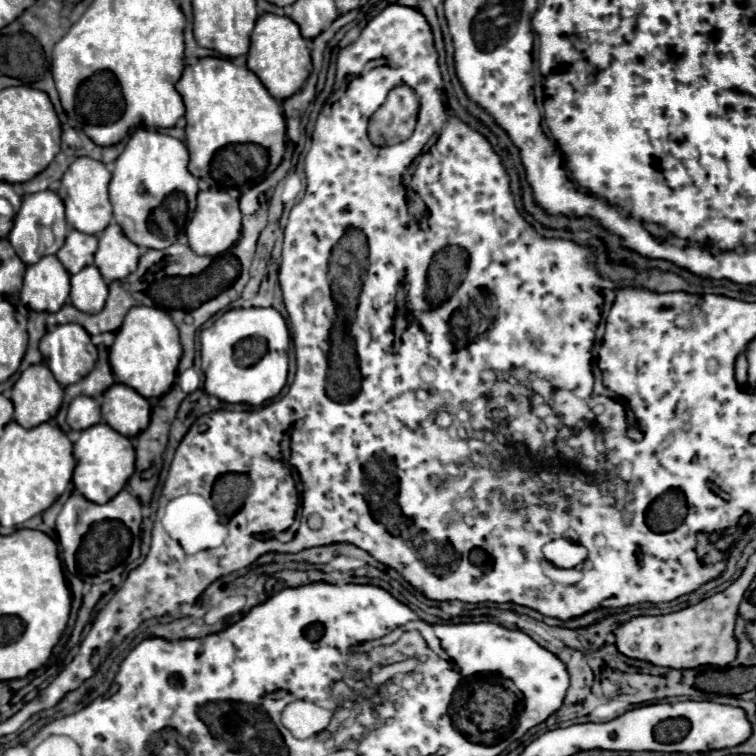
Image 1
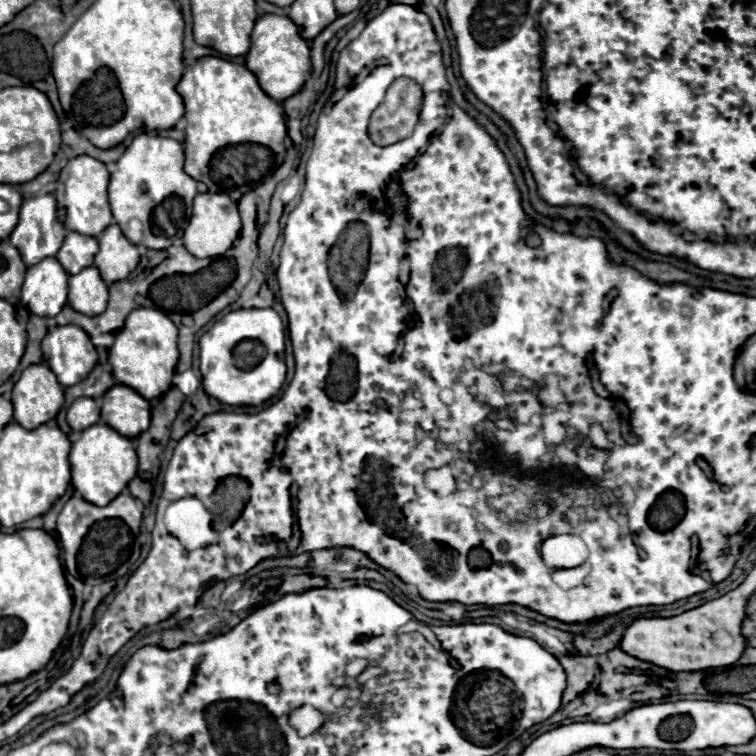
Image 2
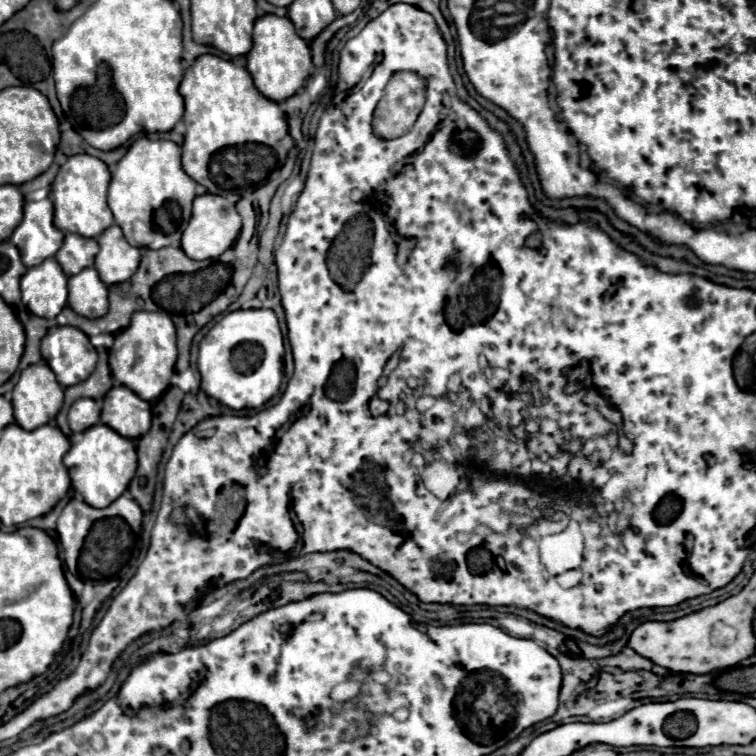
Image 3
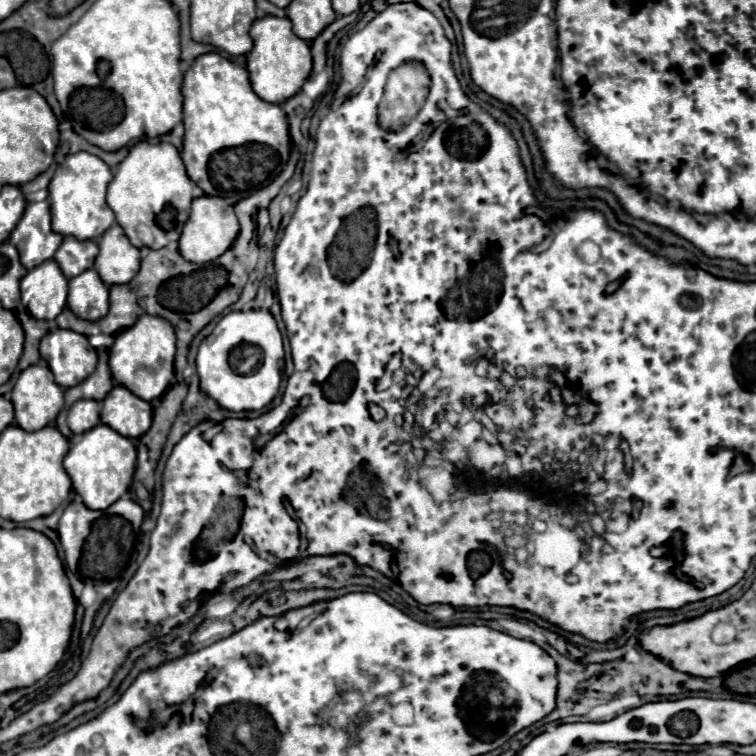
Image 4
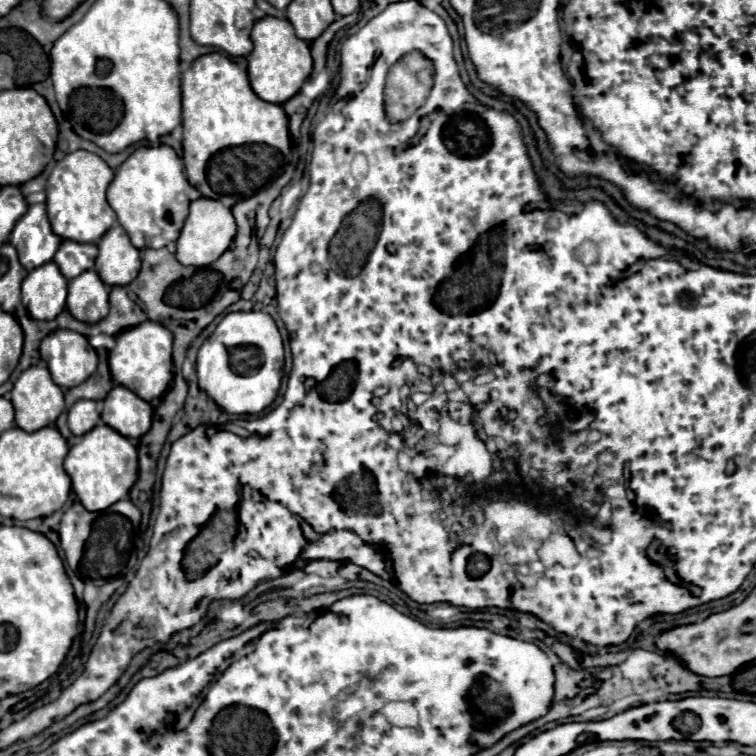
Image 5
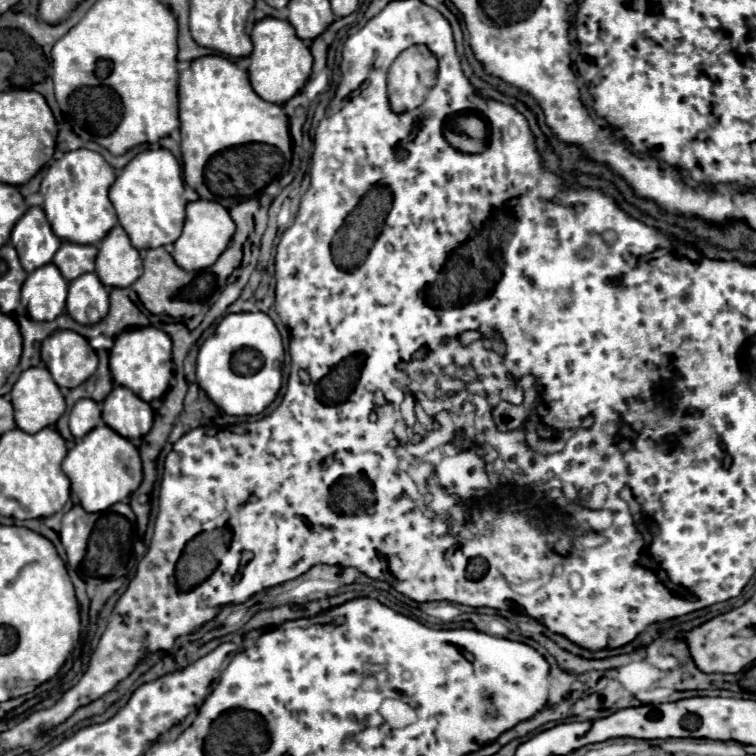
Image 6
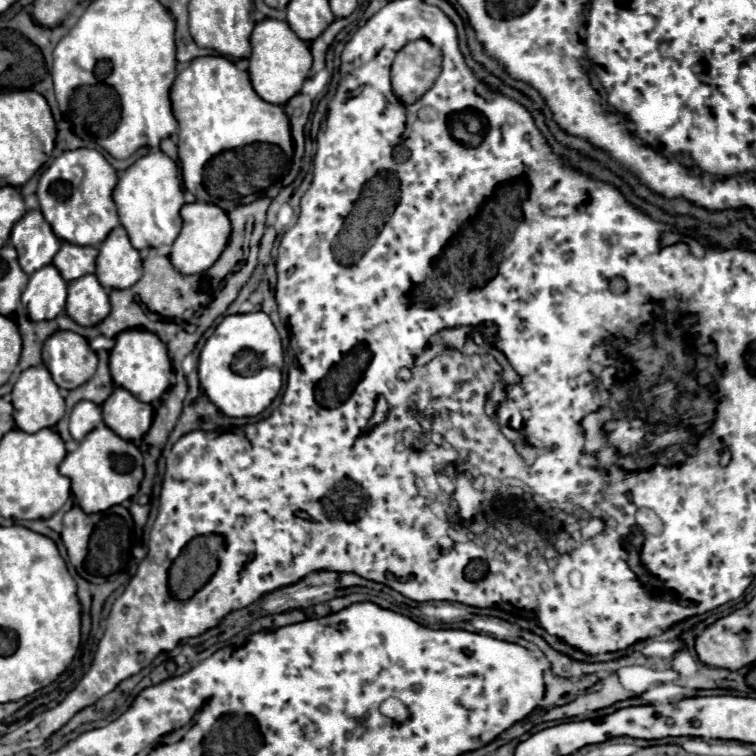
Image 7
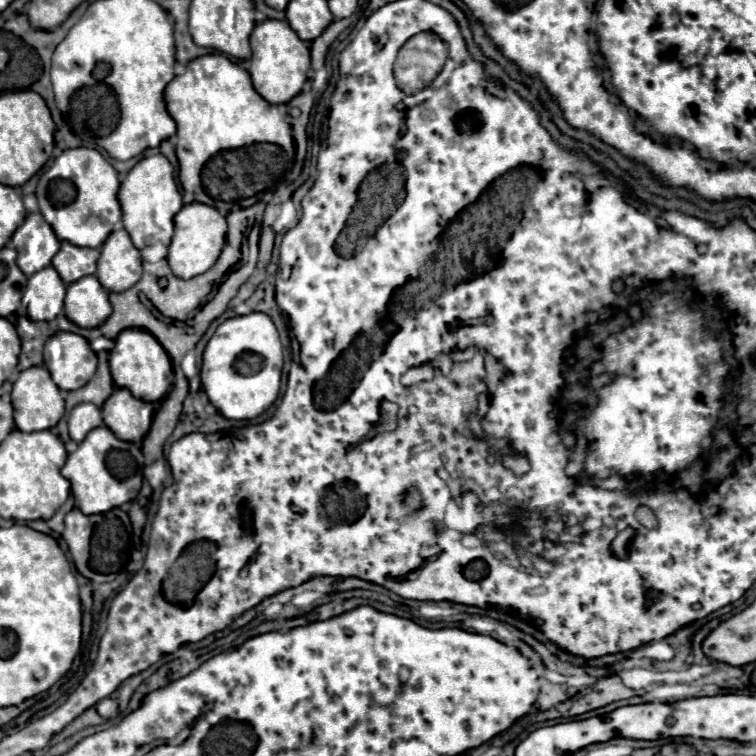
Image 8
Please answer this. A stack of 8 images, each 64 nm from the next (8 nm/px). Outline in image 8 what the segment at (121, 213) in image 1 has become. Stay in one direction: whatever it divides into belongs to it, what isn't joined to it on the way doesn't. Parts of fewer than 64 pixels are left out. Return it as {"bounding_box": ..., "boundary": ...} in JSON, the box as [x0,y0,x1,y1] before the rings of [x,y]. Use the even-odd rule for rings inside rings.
{"bounding_box":[118,154,182,266],"boundary":[[[162,154],[142,158],[124,176],[118,200],[122,206],[124,228],[132,236],[136,248],[141,250],[142,266],[144,262],[156,263],[166,259],[168,246],[174,234],[174,216],[182,208],[182,196],[180,196],[172,164]]]}

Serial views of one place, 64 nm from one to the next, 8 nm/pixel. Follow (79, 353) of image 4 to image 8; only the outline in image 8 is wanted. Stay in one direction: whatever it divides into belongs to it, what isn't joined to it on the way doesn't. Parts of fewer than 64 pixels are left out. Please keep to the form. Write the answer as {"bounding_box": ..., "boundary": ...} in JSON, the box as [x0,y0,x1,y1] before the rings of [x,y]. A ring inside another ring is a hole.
{"bounding_box":[44,332,97,390],"boundary":[[[56,332],[44,344],[44,366],[60,390],[82,388],[94,376],[97,364],[97,354],[78,334]]]}

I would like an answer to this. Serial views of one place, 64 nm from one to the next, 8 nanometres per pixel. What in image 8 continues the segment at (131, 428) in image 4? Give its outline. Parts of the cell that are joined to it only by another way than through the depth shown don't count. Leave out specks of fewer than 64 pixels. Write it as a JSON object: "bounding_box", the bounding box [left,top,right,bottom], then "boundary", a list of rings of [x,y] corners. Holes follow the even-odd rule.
{"bounding_box":[102,388,154,444],"boundary":[[[116,388],[112,396],[102,406],[104,424],[120,436],[120,440],[128,440],[140,444],[152,426],[154,408],[148,402],[134,398],[128,390]]]}

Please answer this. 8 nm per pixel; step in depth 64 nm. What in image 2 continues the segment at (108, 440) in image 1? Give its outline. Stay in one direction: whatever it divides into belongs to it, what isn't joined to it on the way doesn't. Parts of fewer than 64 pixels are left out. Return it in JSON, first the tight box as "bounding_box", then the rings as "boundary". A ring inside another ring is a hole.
{"bounding_box":[68,422,138,506],"boundary":[[[98,422],[82,432],[82,438],[76,444],[72,444],[68,462],[70,462],[73,488],[80,492],[84,500],[96,506],[104,506],[112,502],[136,476],[136,468],[138,468],[138,458],[132,440],[120,436],[104,422]]]}

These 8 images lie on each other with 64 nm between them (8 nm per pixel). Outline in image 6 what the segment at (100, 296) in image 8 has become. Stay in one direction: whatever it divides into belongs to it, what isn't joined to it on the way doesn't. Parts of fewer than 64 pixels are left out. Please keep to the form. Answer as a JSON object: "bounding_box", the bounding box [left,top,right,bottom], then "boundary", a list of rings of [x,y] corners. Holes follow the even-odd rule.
{"bounding_box":[66,274,108,326],"boundary":[[[84,274],[70,282],[66,310],[78,324],[86,326],[100,322],[108,314],[108,290],[96,274]]]}

